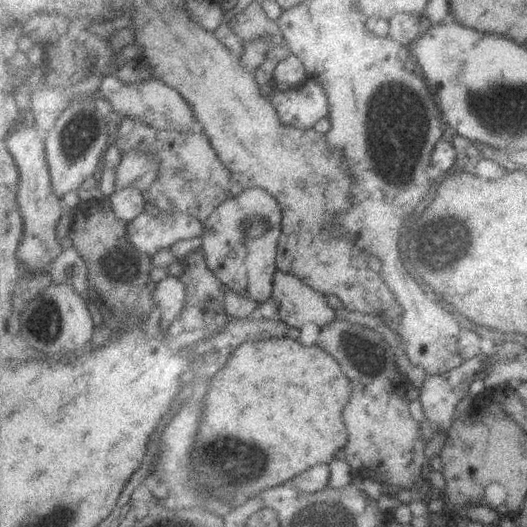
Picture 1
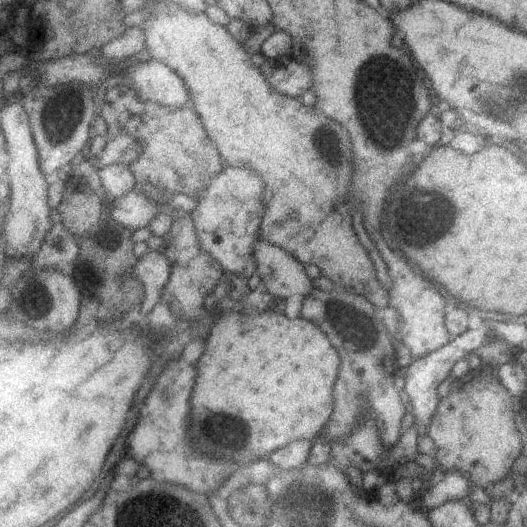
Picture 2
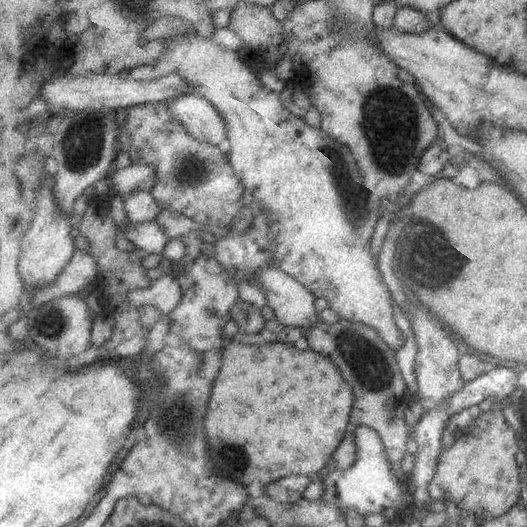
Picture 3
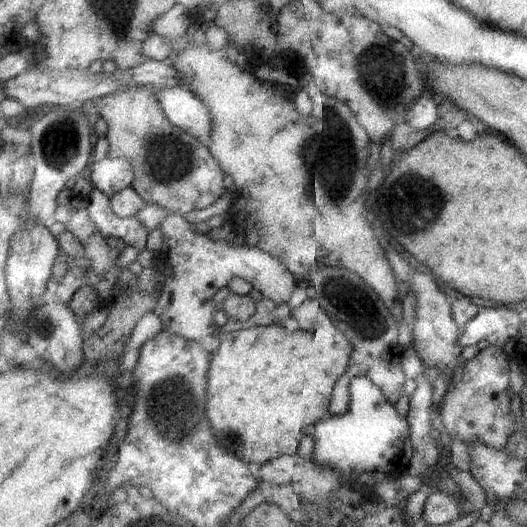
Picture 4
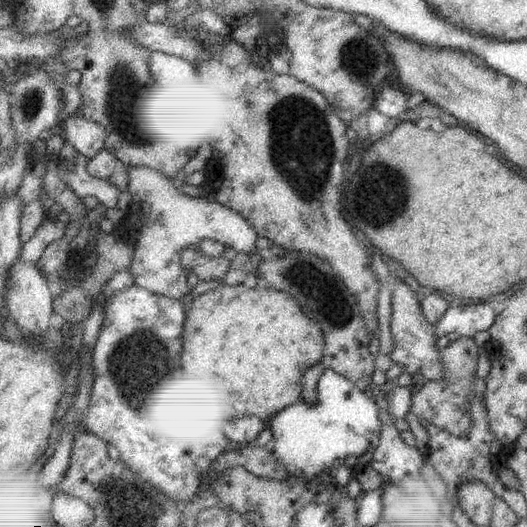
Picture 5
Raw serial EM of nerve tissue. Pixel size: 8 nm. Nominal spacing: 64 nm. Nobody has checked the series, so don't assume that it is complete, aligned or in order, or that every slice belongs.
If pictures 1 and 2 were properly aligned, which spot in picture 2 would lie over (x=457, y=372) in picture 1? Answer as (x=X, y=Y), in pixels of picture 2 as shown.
(x=441, y=347)

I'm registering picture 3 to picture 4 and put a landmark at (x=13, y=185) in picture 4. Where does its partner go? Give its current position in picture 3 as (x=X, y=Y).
(x=33, y=187)

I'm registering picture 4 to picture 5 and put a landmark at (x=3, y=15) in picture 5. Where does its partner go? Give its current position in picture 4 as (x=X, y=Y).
(x=25, y=62)

